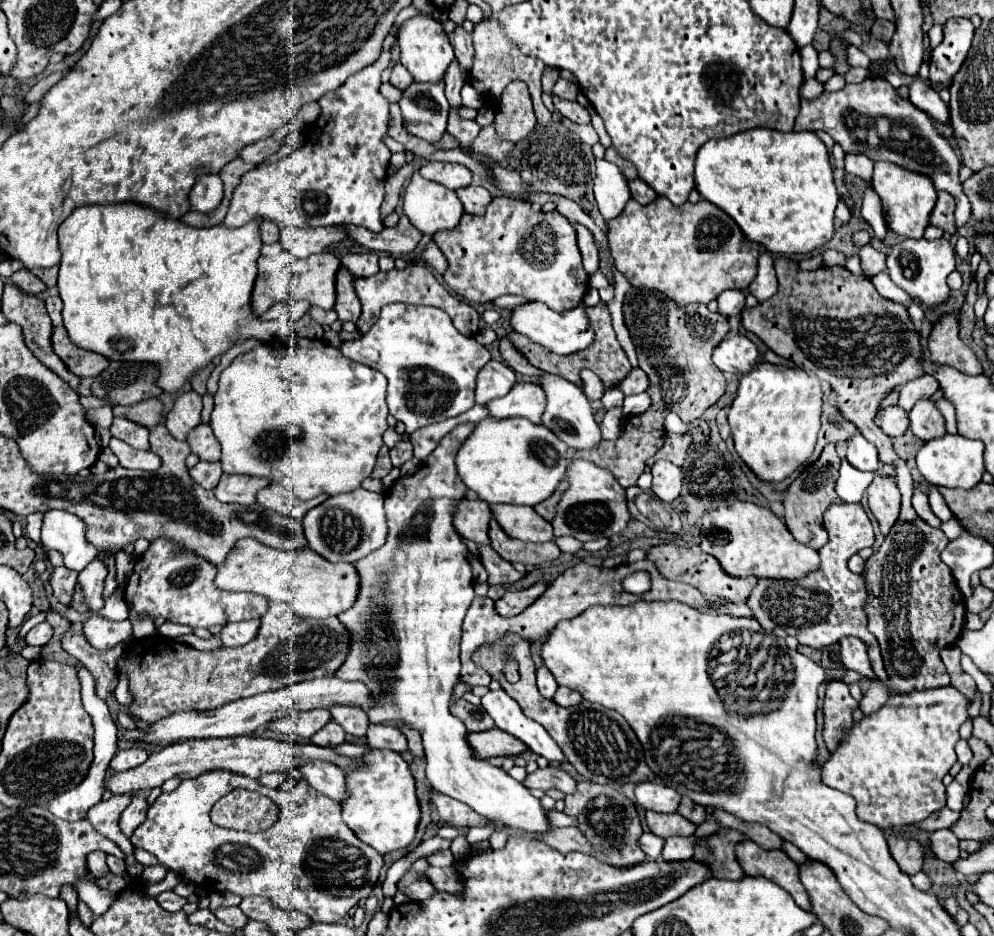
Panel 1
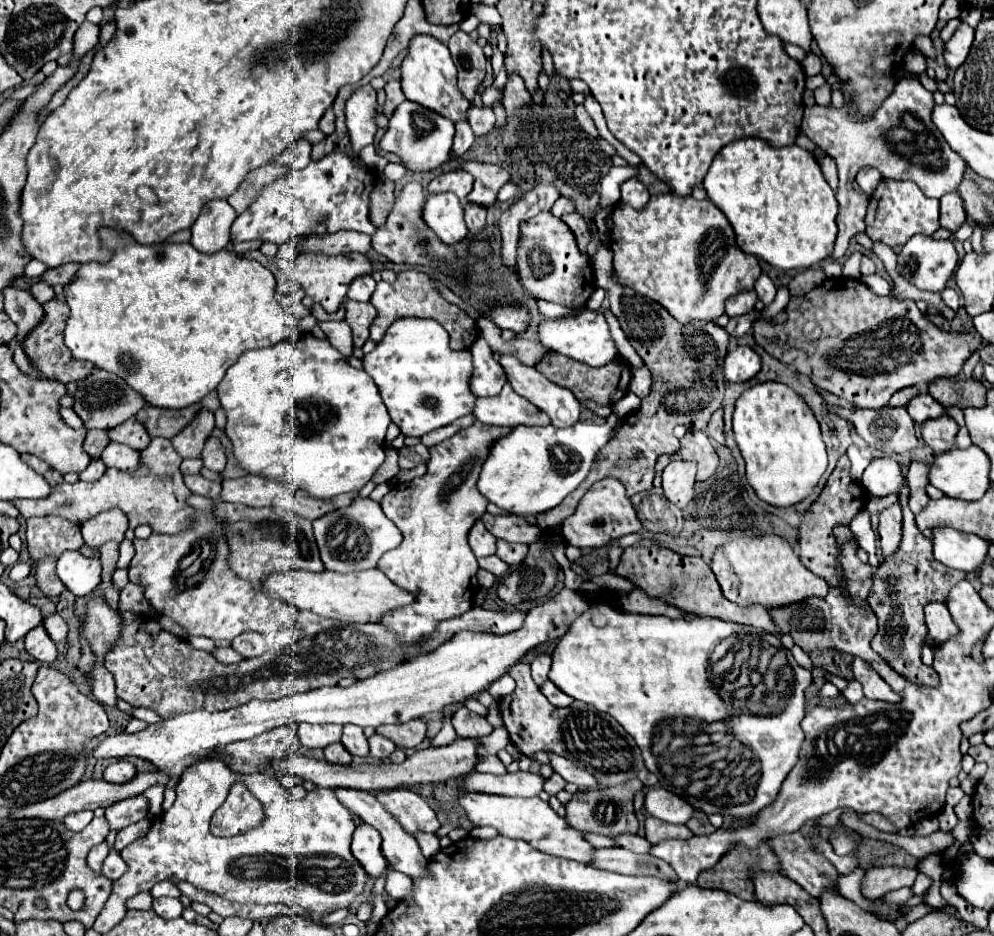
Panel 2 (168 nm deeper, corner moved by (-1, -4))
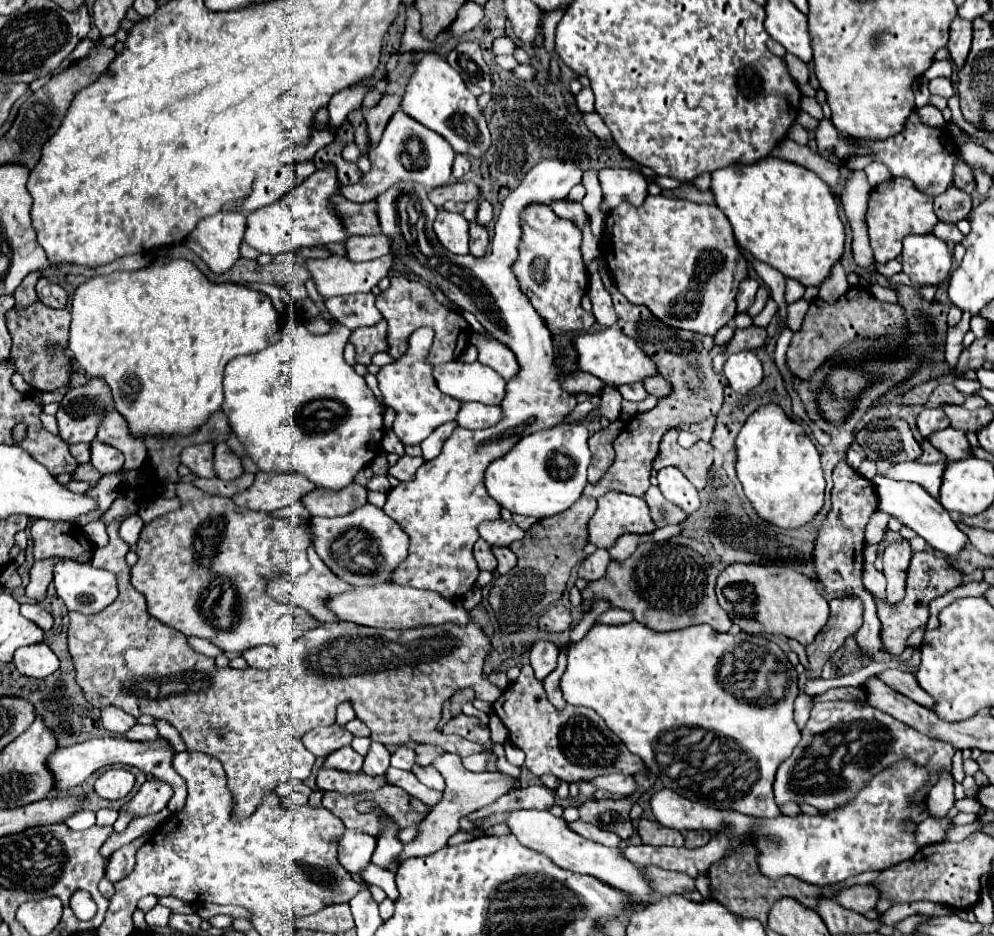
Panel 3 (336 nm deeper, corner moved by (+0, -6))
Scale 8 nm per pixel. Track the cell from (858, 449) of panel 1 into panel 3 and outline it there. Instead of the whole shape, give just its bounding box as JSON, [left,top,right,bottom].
[872,475,968,557]

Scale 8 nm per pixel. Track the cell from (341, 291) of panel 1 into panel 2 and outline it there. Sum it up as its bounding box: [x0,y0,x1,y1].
[343,299,375,347]

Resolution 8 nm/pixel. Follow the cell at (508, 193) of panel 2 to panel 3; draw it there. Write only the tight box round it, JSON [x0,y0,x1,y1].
[476,201,492,225]

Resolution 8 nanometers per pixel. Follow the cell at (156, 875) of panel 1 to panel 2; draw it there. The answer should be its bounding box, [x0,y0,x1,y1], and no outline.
[151,881,181,897]

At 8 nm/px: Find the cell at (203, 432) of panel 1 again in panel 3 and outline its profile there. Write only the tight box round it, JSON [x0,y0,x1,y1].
[214,443,244,479]

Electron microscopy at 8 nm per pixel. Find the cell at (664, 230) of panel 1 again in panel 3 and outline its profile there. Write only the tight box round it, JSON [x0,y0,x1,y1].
[600,195,748,335]

